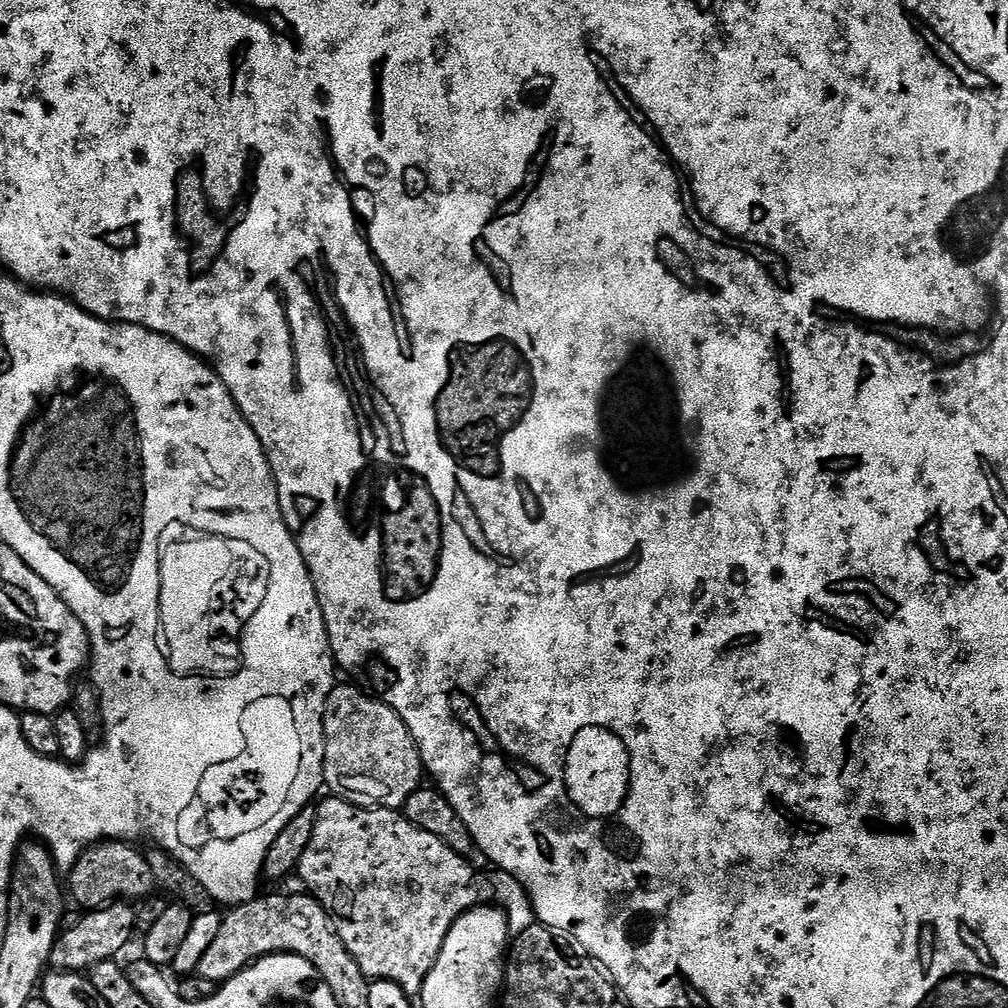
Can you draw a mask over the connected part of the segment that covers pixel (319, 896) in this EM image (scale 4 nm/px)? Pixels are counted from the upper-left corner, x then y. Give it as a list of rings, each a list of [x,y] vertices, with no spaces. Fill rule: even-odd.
[[[335,794],[327,798],[321,799],[316,808],[314,834],[310,834],[310,846],[300,859],[298,876],[304,879],[305,889],[338,921],[342,942],[362,974],[369,981],[389,980],[402,986],[409,998],[419,997],[434,962],[438,962],[438,954],[442,954],[446,934],[462,914],[481,903],[476,872],[468,865],[468,856],[459,856],[446,842],[414,826],[403,811],[359,808]]]

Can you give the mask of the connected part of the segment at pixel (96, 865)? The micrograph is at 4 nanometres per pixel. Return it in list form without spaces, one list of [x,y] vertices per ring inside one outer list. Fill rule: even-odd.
[[[105,840],[95,845],[94,850],[81,856],[66,876],[66,892],[72,895],[71,902],[84,910],[102,908],[117,900],[140,902],[157,891],[155,876],[145,853],[118,840]]]

